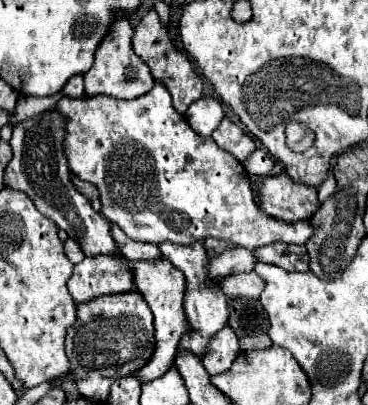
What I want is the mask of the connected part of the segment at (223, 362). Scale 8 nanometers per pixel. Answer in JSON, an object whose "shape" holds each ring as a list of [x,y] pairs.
{"shape":[[[226,325],[210,339],[210,343],[206,347],[206,353],[202,357],[204,369],[208,371],[208,375],[222,373],[222,369],[228,369],[232,365],[232,361],[234,361],[234,357],[238,357],[238,353],[240,353],[238,337]]]}

